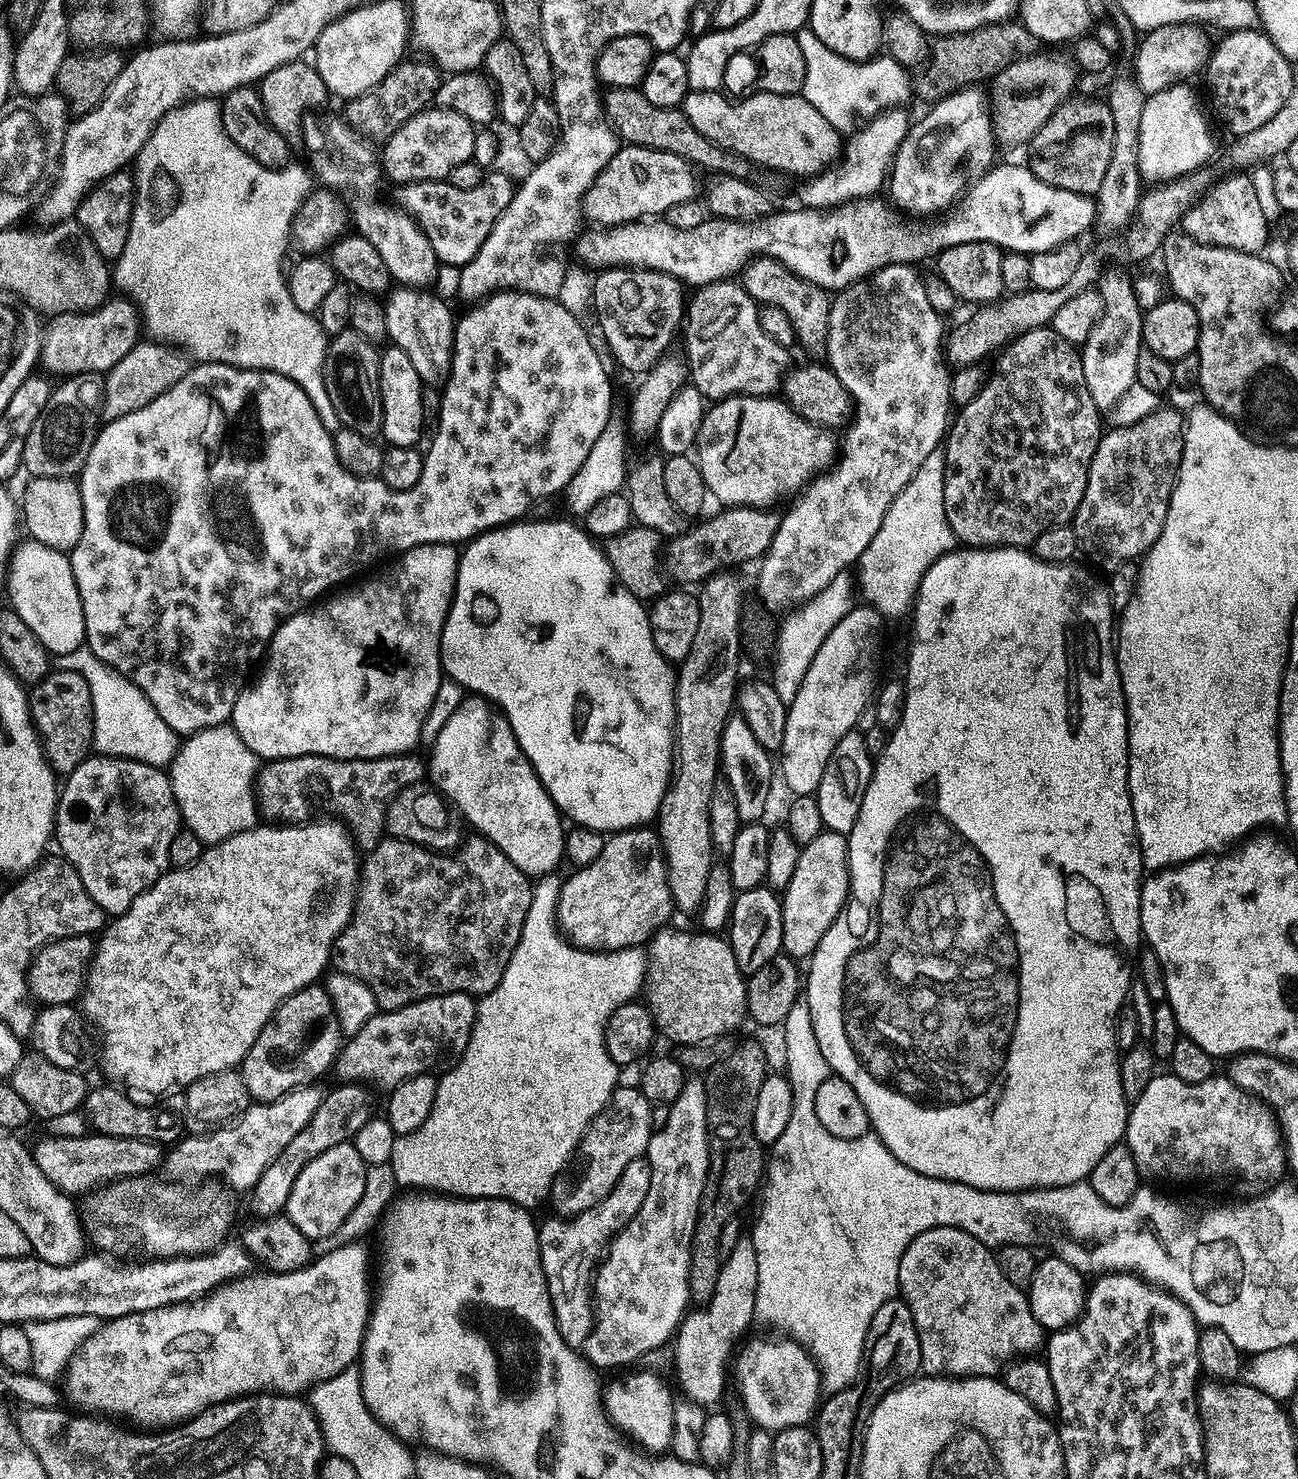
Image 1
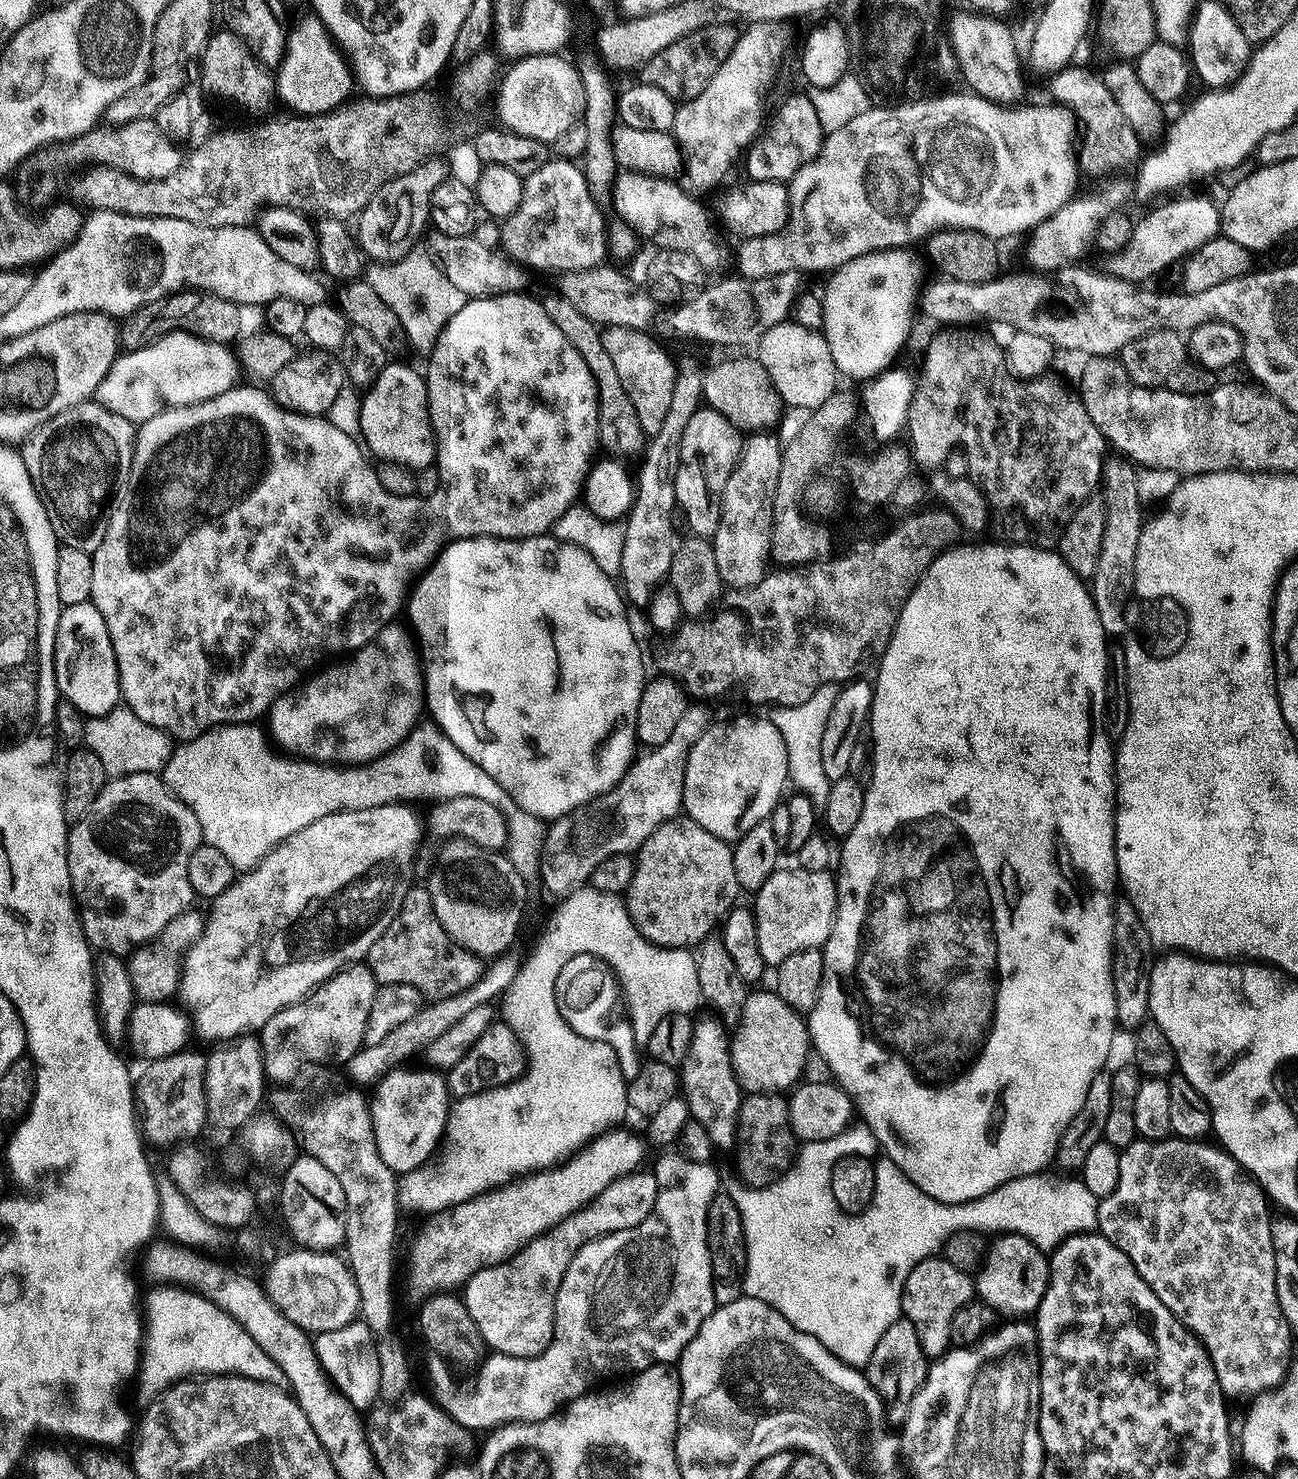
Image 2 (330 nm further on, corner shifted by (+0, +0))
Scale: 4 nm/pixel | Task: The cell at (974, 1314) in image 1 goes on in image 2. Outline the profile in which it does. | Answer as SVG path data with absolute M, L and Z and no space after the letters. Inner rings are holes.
M929 1258L918 1262L906 1278L902 1312L917 1331L921 1350L928 1358L939 1358L949 1351L952 1339L952 1319L974 1300L974 1280L967 1272L956 1269L945 1258Z

